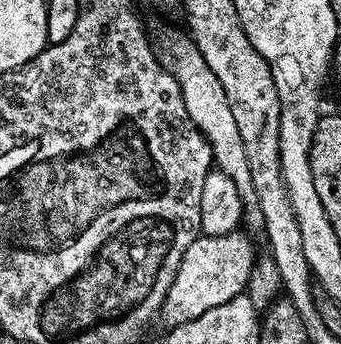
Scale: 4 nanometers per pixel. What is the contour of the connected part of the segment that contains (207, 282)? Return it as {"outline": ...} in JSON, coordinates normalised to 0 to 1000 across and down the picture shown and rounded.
{"outline":[[[707,669],[657,689],[584,680],[563,712],[551,712],[528,759],[528,782],[504,817],[504,840],[493,840],[487,872],[475,881],[469,927],[487,936],[490,953],[540,945],[587,922],[587,910],[610,910],[610,898],[633,898],[633,887],[680,875],[680,863],[713,855],[730,837],[751,738],[742,701],[710,680]]]}

